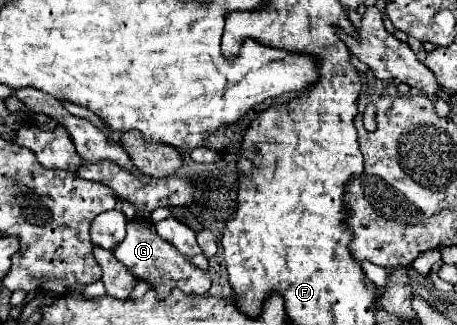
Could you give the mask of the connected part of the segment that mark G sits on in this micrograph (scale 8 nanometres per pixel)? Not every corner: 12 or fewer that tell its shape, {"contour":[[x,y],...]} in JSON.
{"contour":[[144,218],[126,224],[114,256],[156,292],[210,290],[180,256]]}

